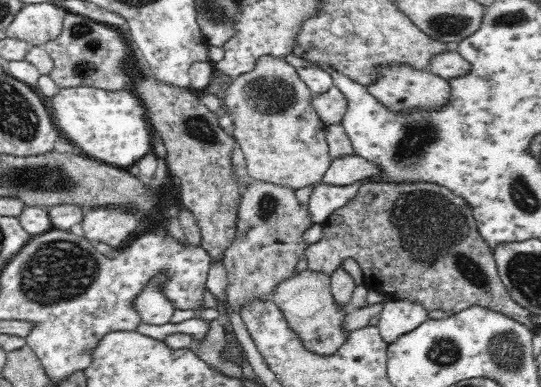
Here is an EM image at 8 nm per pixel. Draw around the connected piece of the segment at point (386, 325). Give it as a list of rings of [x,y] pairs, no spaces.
[[[389,301],[383,303],[384,308],[379,314],[377,328],[385,342],[391,344],[401,334],[417,329],[427,320],[429,311],[423,309],[420,303],[412,301]]]

